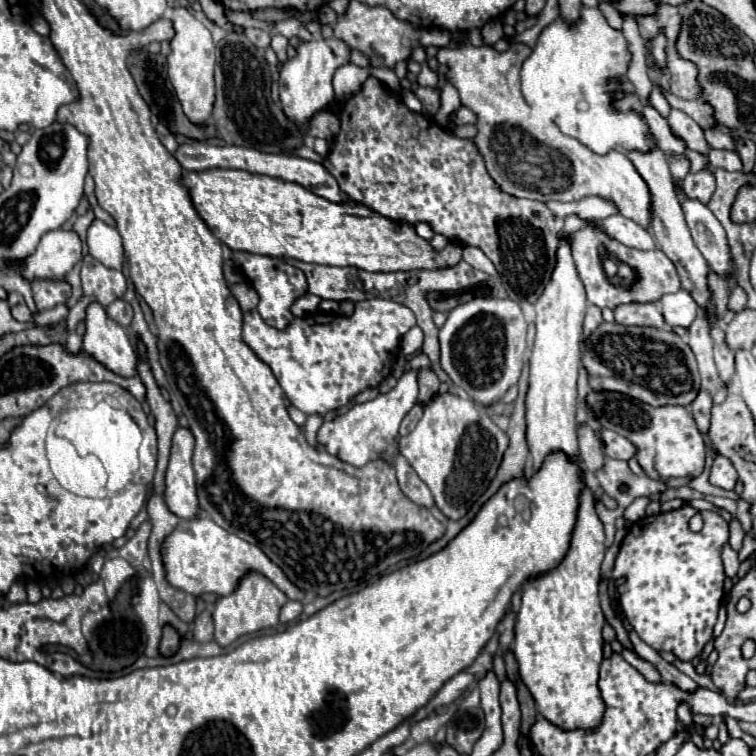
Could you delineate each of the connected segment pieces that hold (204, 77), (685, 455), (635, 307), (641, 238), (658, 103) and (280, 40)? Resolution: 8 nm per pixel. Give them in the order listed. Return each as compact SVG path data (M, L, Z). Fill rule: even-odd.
M176 8L172 16L176 36L170 42L172 54L168 56L168 76L186 118L192 124L206 126L214 108L214 42L210 30L202 22L198 22L186 8Z
M590 392L586 400L602 428L618 432L638 448L636 460L650 478L666 482L668 478L696 478L702 474L706 458L704 438L684 406L654 408L618 392Z
M654 302L620 304L614 308L614 318L618 324L624 324L624 326L654 326L654 328L664 326L660 308Z
M622 214L604 218L598 222L598 226L602 226L608 232L608 236L616 238L618 242L622 242L626 246L632 246L638 250L652 250L654 248L654 240L652 240L650 230L644 230L640 224L636 224L630 218L624 218Z
M654 88L654 90L650 92L650 96L648 96L648 102L650 102L650 106L652 106L652 108L656 108L656 110L660 112L660 116L662 116L662 118L668 118L668 114L670 114L670 104L666 102L666 98L662 96L662 92L660 92L660 90L656 90L656 88Z
M274 36L270 46L272 46L272 50L276 52L278 60L280 60L280 62L286 62L286 46L288 46L288 38L284 38L284 36Z

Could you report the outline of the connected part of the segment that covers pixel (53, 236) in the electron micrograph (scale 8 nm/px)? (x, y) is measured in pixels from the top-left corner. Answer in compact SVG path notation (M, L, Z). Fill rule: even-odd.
M52 230L42 236L36 252L24 260L24 264L16 264L16 270L26 280L42 280L42 278L64 278L74 264L82 258L82 242L74 230Z

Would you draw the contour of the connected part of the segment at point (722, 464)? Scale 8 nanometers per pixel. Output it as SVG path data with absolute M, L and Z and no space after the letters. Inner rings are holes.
M716 456L714 464L712 464L712 472L710 472L710 482L714 486L734 490L736 480L738 480L738 474L736 474L736 468L732 466L732 462L724 456Z

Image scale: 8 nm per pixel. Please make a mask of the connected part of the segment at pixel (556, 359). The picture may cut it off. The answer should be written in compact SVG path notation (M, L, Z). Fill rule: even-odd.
M566 240L560 242L558 264L552 274L552 280L534 306L536 306L536 340L530 356L530 390L526 398L526 422L528 422L526 438L528 438L528 448L532 452L534 470L538 470L546 454L556 450L562 450L572 460L580 462L578 438L576 438L576 378L580 368L580 336L582 336L582 320L586 314L586 296L584 296L584 286L576 276L576 266L572 264L572 254Z

